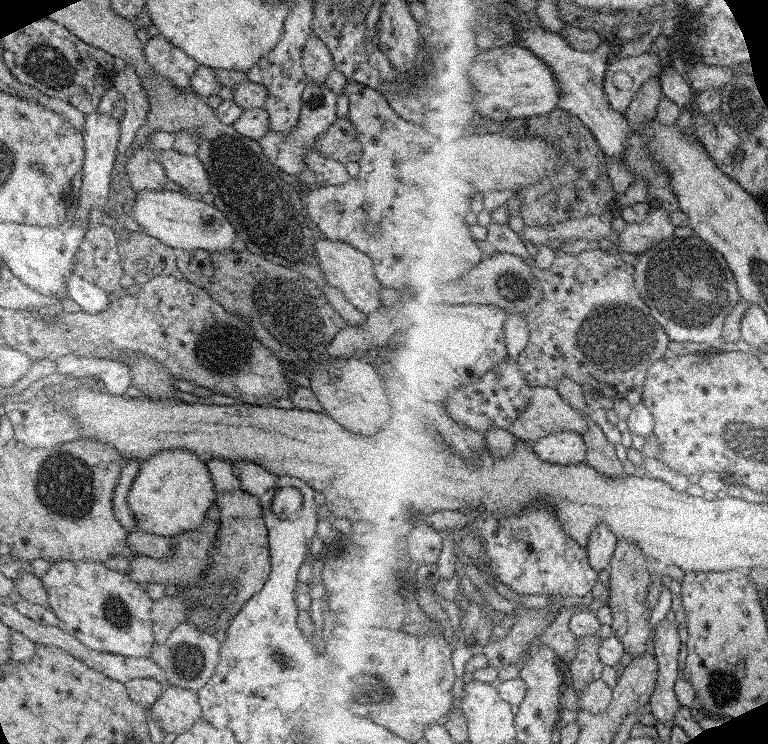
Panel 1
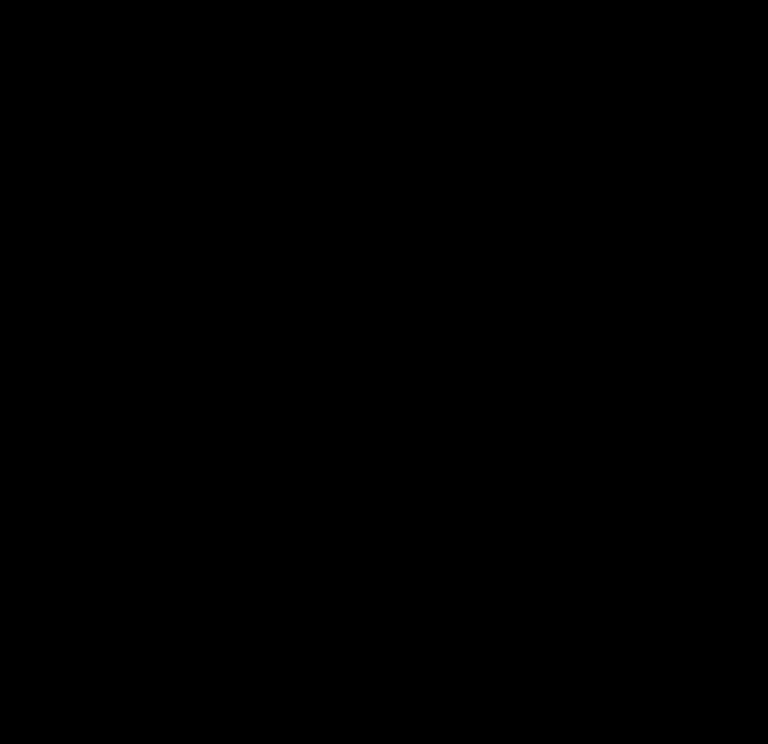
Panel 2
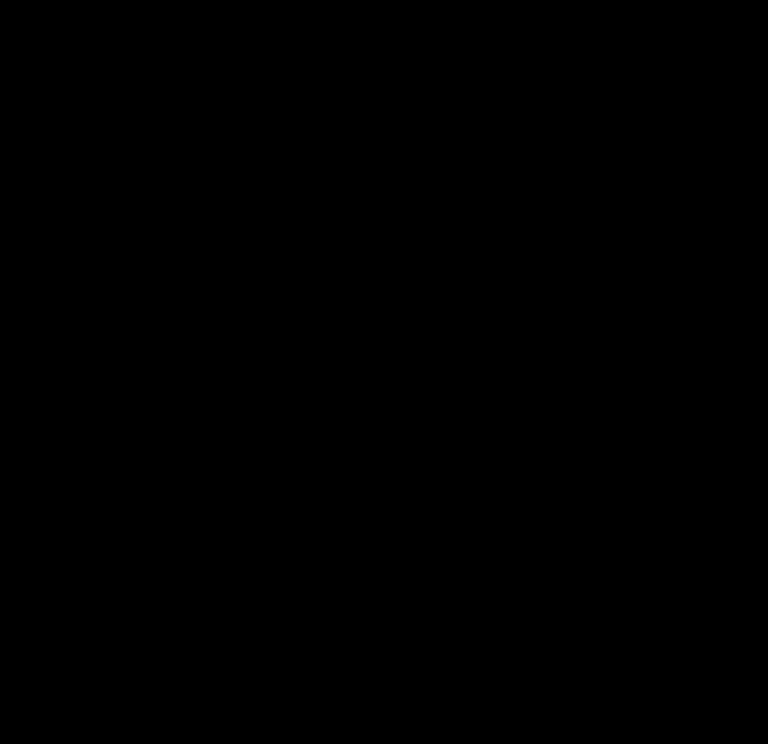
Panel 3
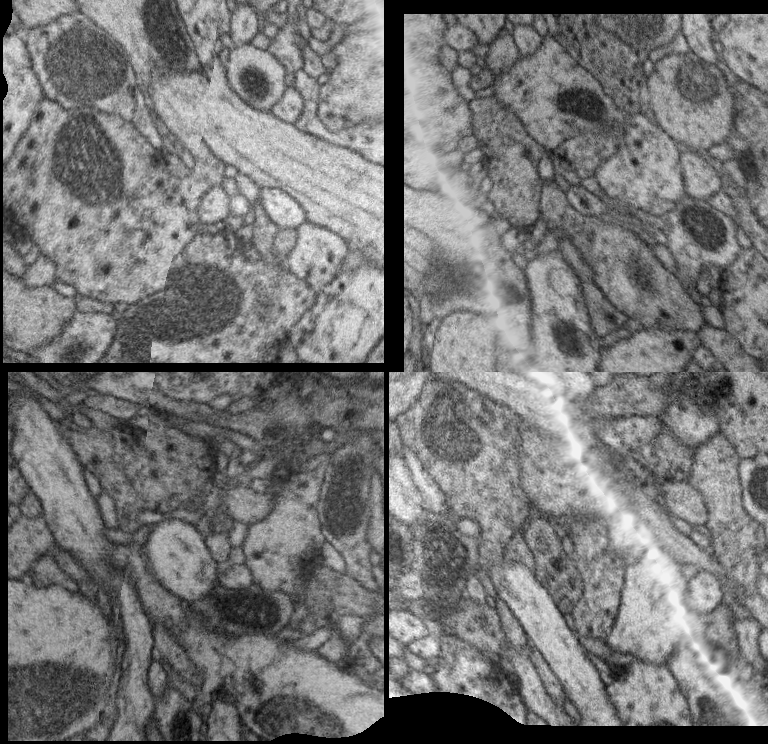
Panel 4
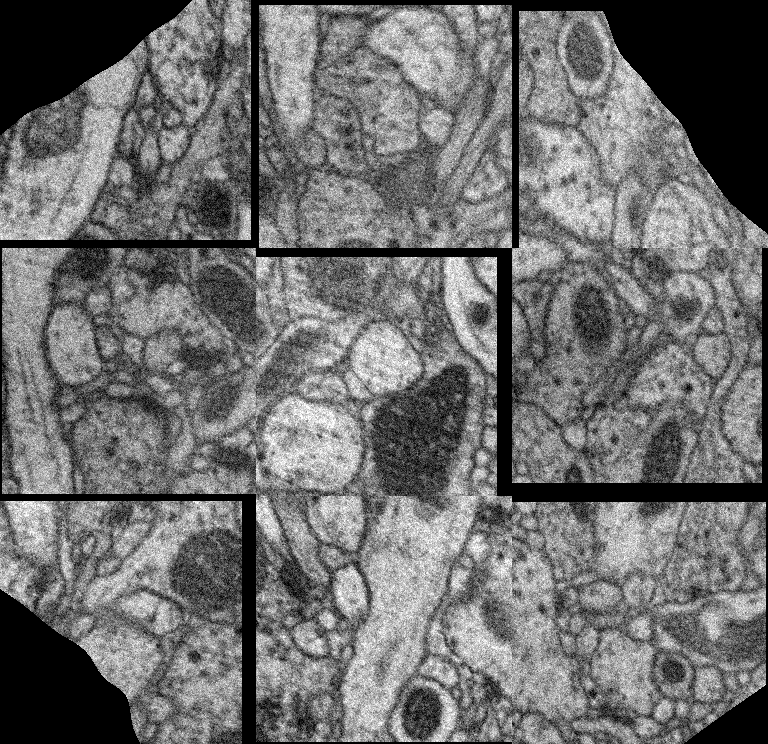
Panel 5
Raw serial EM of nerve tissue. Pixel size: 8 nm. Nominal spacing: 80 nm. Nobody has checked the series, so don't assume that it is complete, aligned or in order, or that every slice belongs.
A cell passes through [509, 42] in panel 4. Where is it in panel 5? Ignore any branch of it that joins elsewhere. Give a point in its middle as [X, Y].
[602, 595]

